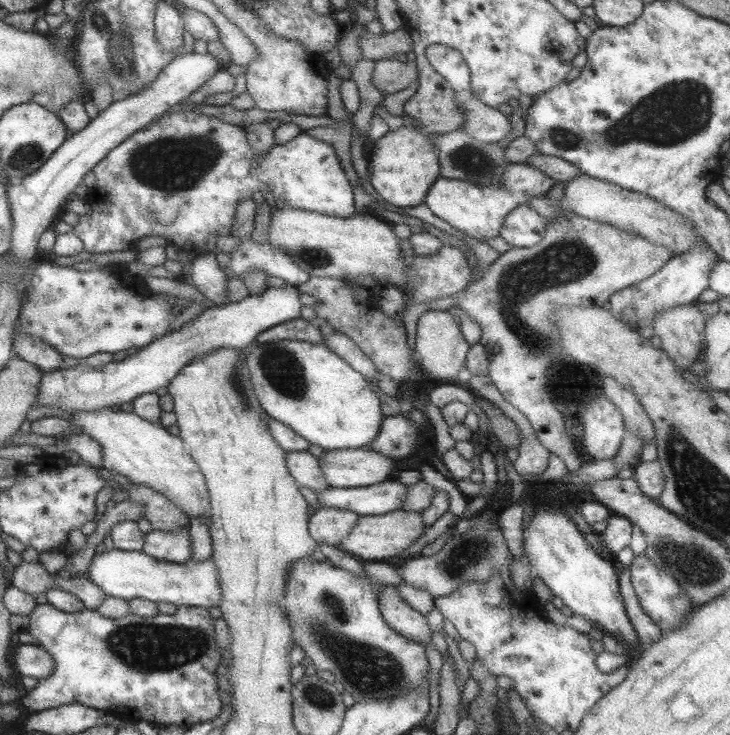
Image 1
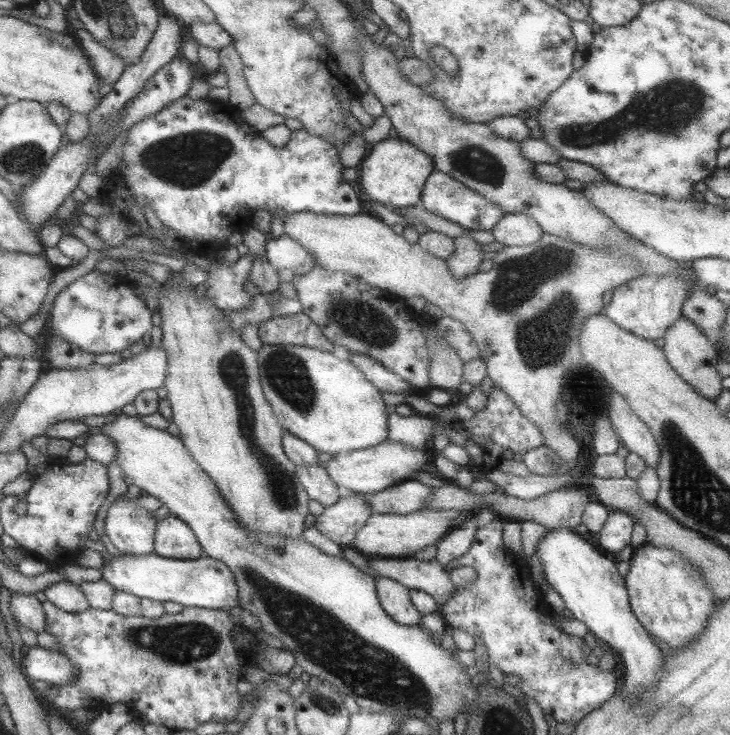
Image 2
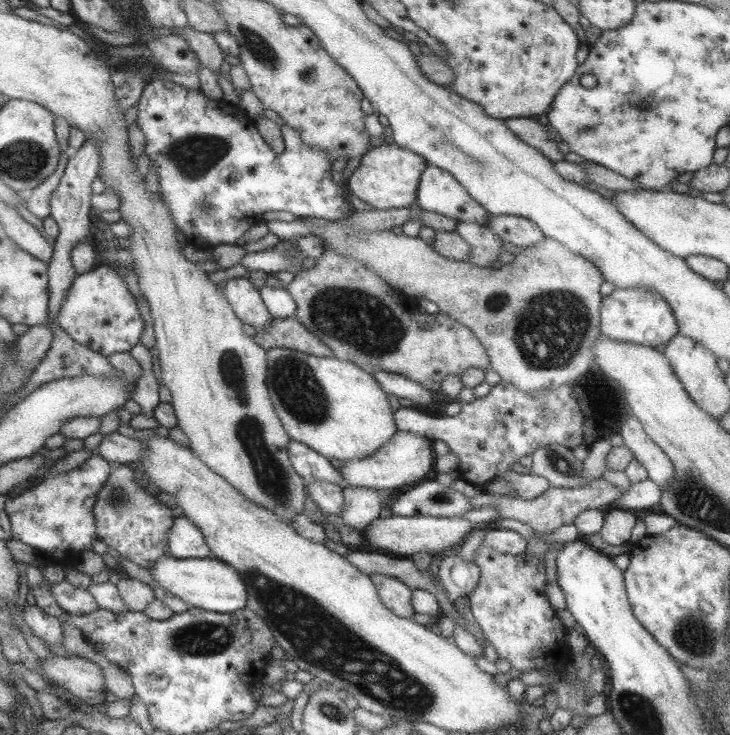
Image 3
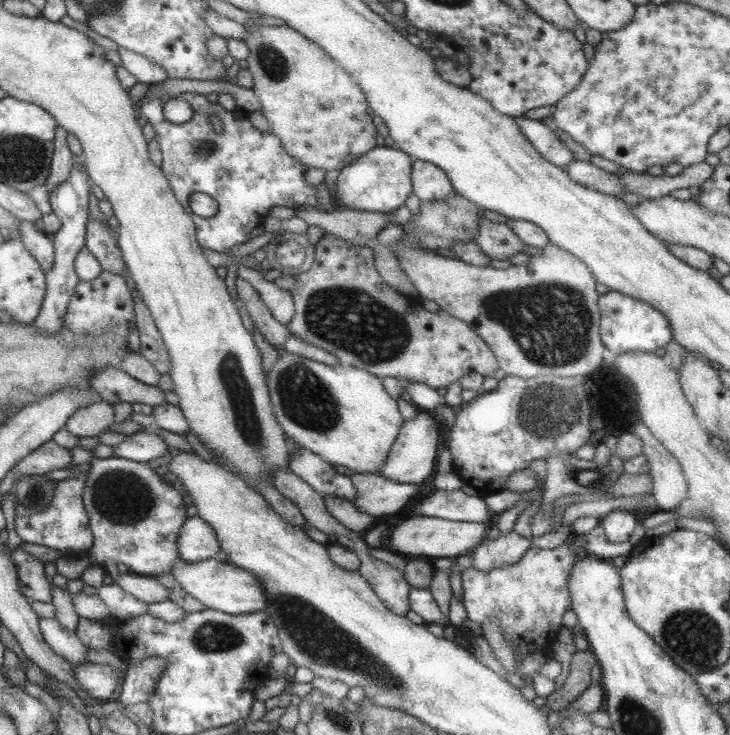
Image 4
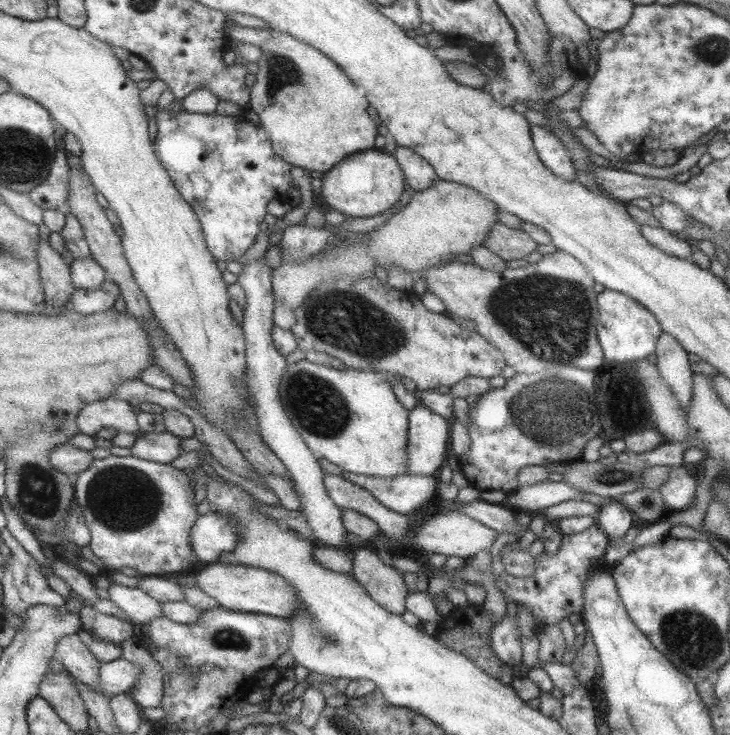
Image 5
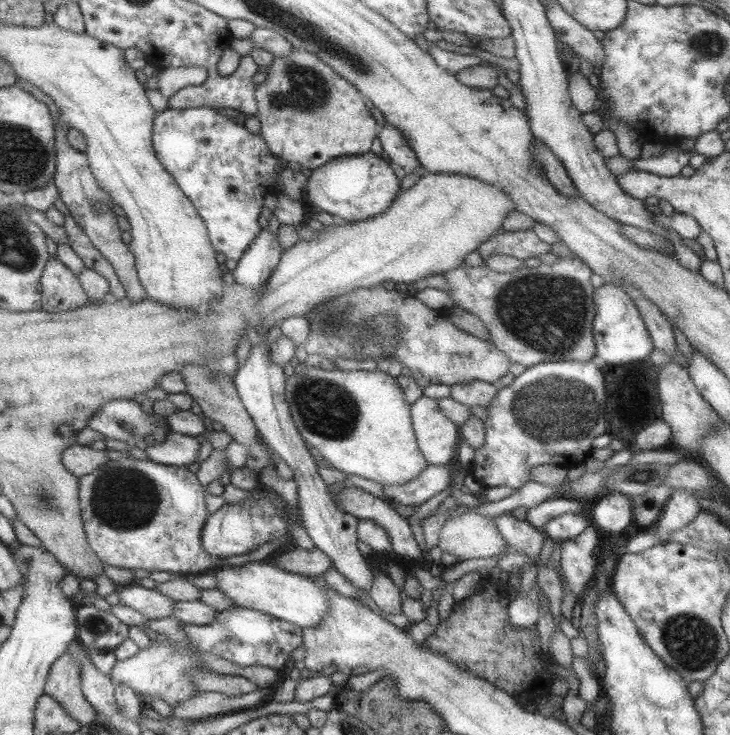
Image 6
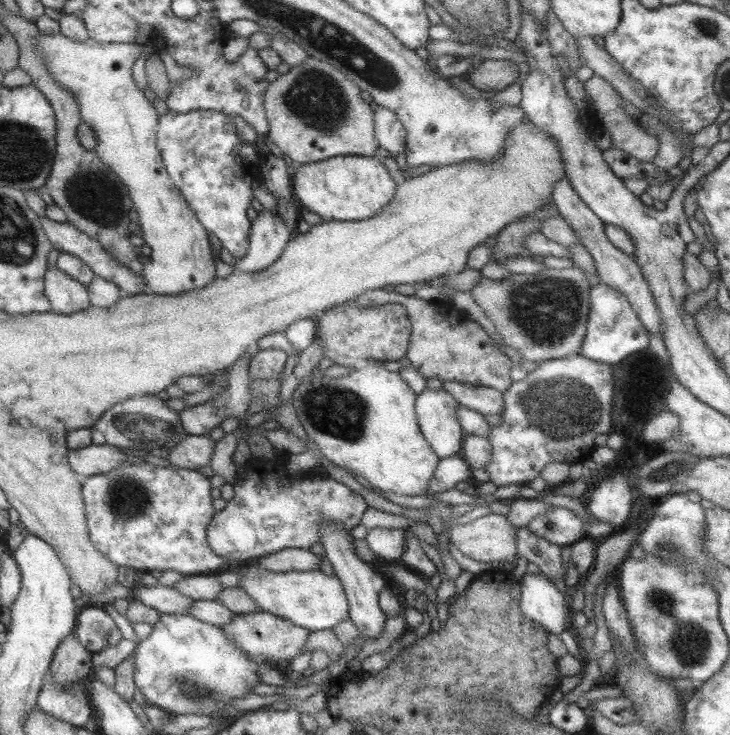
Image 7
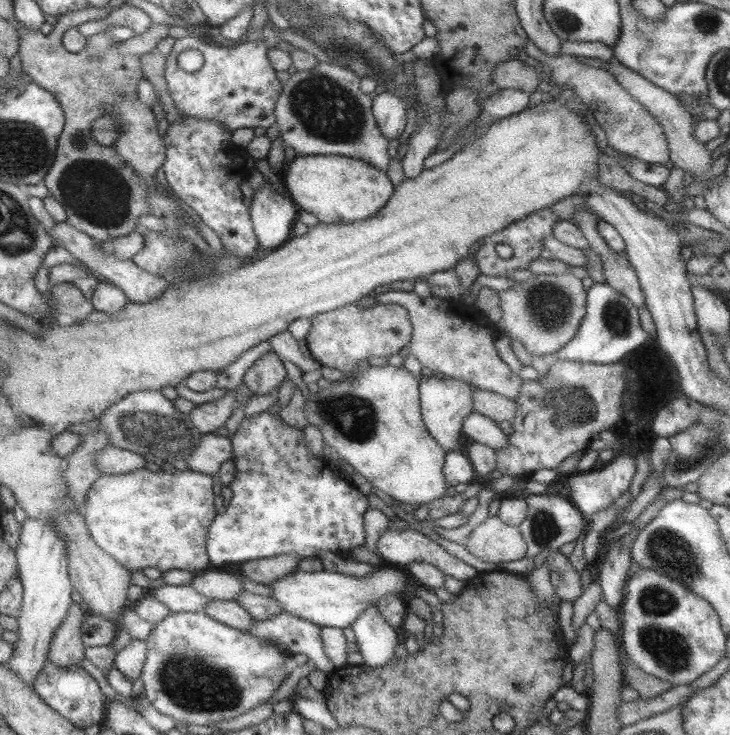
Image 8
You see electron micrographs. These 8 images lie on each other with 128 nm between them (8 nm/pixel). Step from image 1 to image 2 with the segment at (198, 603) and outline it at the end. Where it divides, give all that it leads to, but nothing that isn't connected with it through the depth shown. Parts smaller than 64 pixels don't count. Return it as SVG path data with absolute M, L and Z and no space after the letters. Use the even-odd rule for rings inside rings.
M157 554L122 555L112 558L99 569L101 580L114 592L133 594L137 598L165 602L167 600L183 607L207 609L231 609L238 606L238 589L231 570L220 561L206 556L192 560L175 560Z

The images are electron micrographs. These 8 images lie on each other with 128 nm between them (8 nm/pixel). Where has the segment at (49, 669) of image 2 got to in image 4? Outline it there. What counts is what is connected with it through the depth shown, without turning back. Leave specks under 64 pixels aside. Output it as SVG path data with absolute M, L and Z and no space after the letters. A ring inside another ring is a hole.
M105 664L77 665L73 667L73 675L94 699L102 701L111 700L111 694L122 680L119 670Z

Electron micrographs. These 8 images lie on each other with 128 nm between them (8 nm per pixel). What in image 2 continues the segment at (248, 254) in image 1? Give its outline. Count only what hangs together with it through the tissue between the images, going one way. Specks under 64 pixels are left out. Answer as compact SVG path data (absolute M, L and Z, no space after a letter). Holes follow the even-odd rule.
M285 234L269 239L265 251L266 259L275 270L289 268L295 275L302 275L314 265L314 256Z

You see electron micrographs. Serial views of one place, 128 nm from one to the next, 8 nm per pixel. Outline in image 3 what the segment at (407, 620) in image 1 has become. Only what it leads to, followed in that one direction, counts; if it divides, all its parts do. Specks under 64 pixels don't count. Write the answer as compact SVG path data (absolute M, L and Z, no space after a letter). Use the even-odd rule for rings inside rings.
M370 574L368 575L371 583L375 586L381 604L388 608L395 616L404 619L411 619L414 610L410 604L412 591L388 574Z

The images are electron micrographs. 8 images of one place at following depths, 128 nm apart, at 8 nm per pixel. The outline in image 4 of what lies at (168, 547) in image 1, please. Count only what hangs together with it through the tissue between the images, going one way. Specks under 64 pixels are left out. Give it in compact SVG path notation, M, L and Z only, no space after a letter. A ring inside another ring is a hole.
M197 516L187 517L177 535L177 554L187 563L216 558L219 548L213 528Z

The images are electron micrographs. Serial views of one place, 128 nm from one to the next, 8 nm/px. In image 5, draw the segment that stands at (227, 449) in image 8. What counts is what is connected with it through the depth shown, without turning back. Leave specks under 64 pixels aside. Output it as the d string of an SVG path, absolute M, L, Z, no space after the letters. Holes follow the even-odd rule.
M147 432L145 435L134 440L129 448L131 455L141 460L150 460L161 464L170 464L182 454L179 442L181 437L170 432Z

